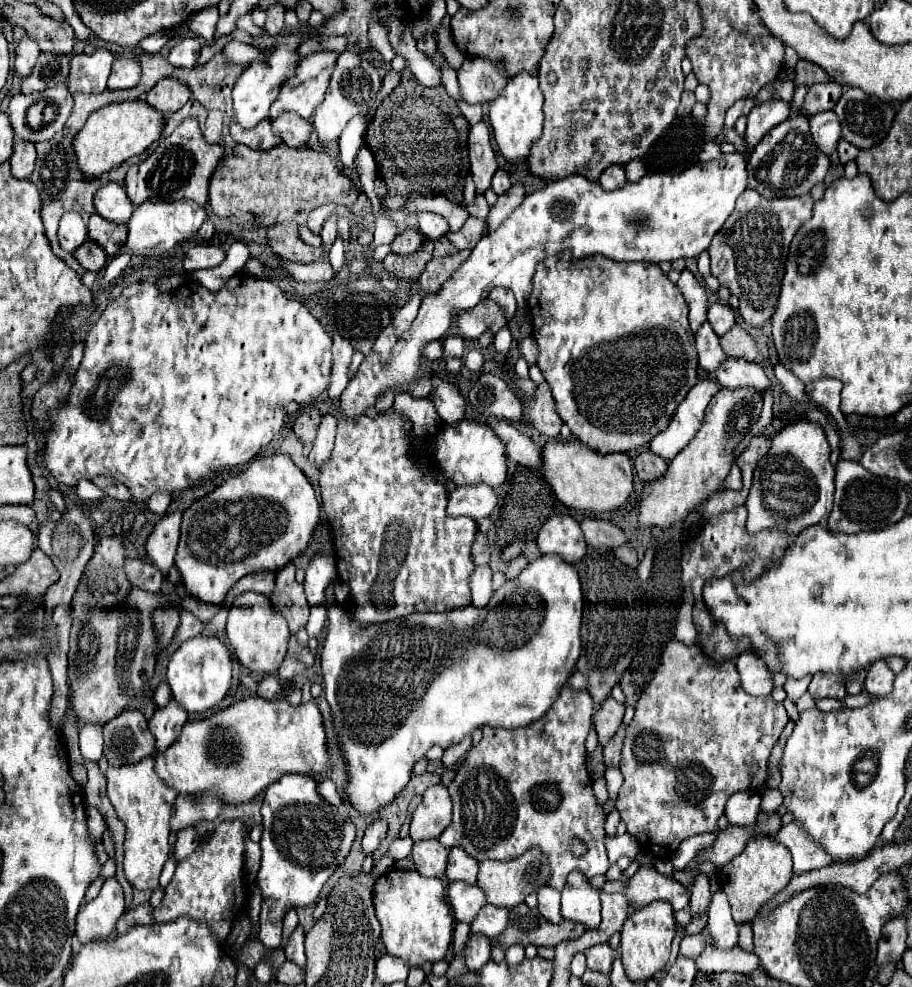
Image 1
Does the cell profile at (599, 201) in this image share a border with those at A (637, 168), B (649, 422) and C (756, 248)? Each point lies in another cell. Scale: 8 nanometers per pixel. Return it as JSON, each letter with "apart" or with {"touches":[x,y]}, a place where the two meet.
{"A":{"touches":[636,181]},"B":{"touches":[582,260]},"C":{"touches":[725,220]}}

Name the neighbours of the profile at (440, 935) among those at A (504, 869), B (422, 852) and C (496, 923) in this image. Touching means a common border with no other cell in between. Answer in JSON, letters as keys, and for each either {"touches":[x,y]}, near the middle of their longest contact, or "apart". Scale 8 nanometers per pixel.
{"A":"apart","B":{"touches":[428,876]},"C":"apart"}

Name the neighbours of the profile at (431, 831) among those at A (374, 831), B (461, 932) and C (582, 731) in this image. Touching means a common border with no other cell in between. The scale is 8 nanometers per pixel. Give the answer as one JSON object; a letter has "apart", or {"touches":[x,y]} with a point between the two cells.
{"A":"apart","B":"apart","C":{"touches":[451,812]}}

